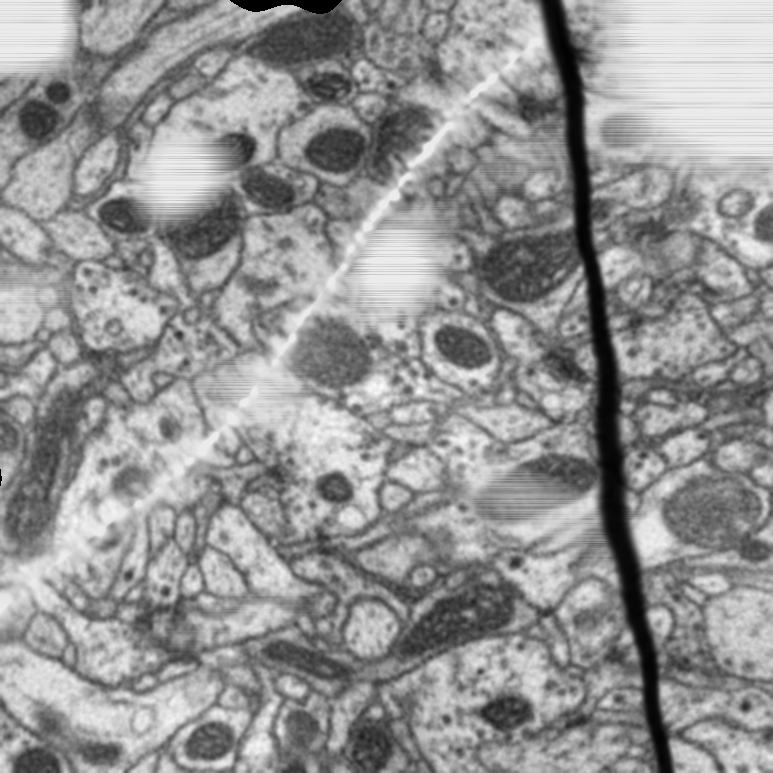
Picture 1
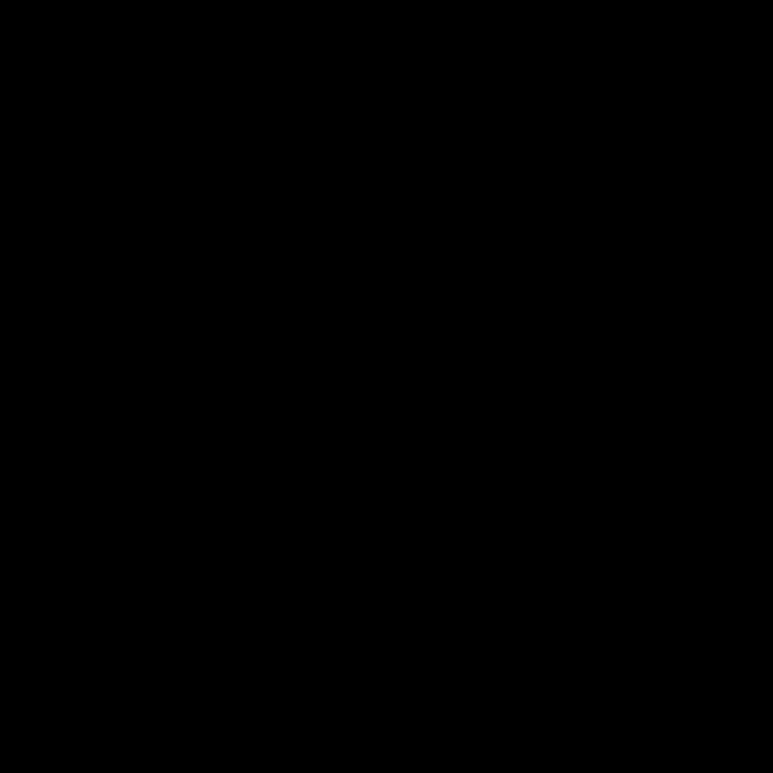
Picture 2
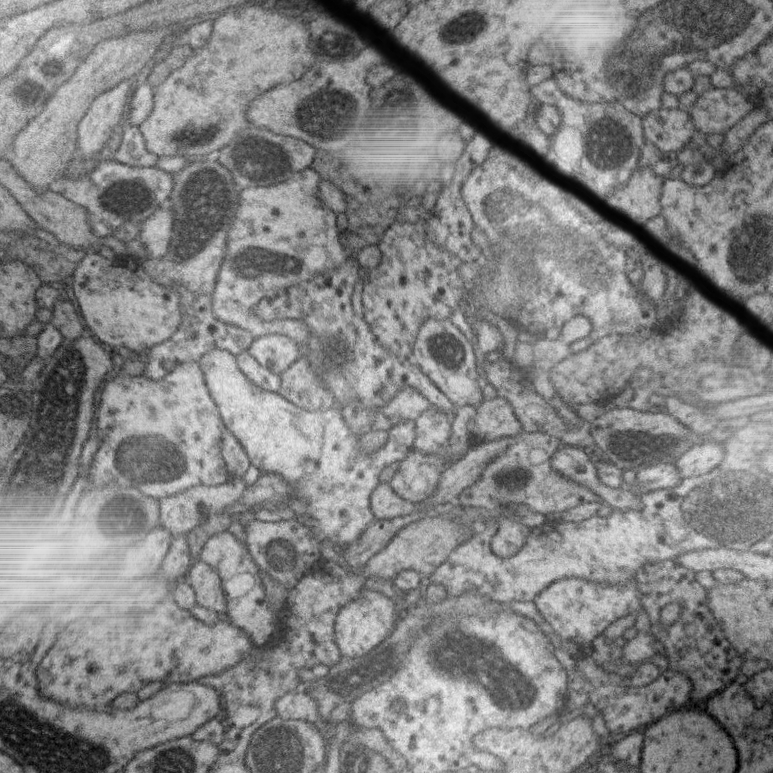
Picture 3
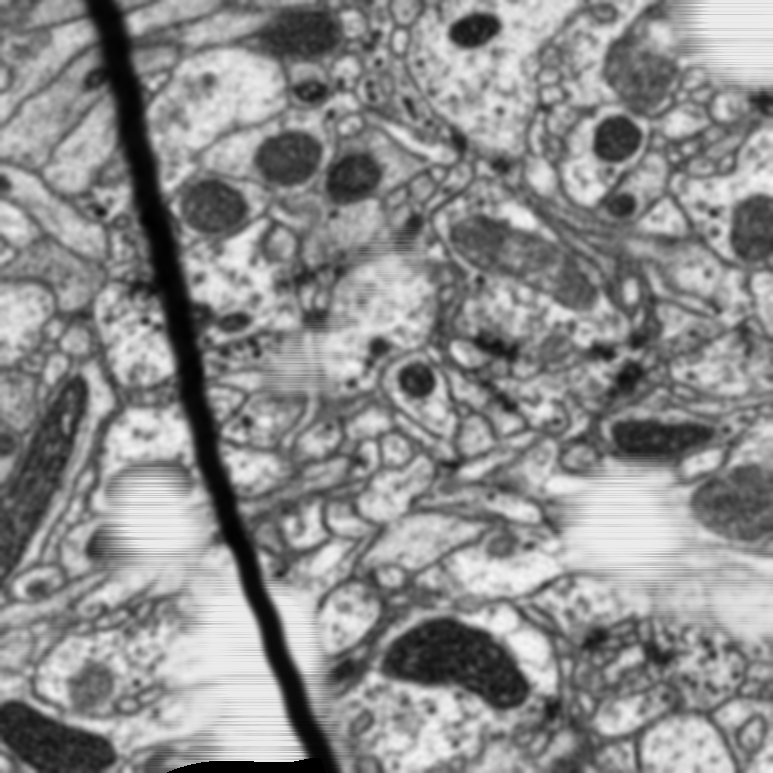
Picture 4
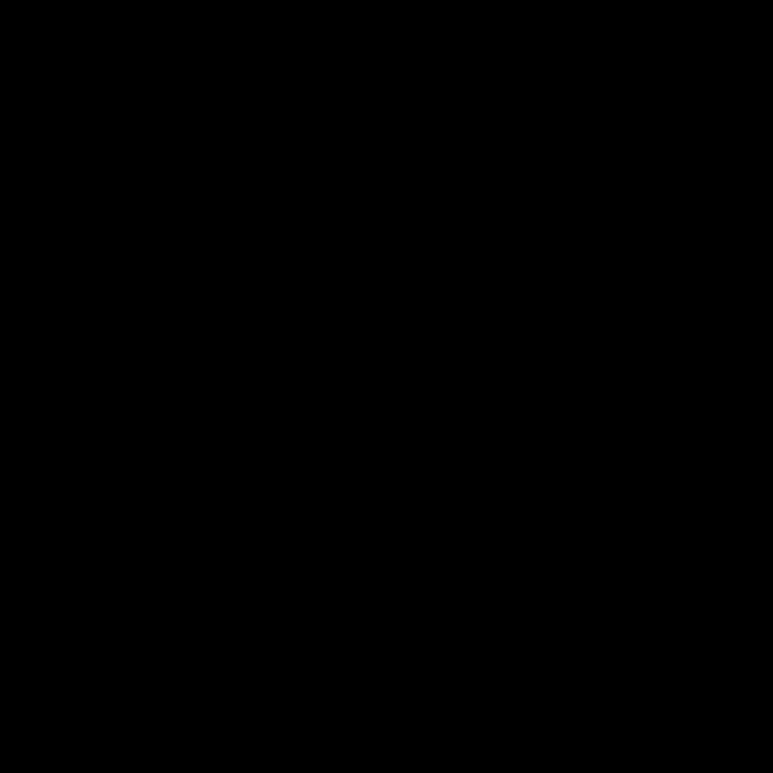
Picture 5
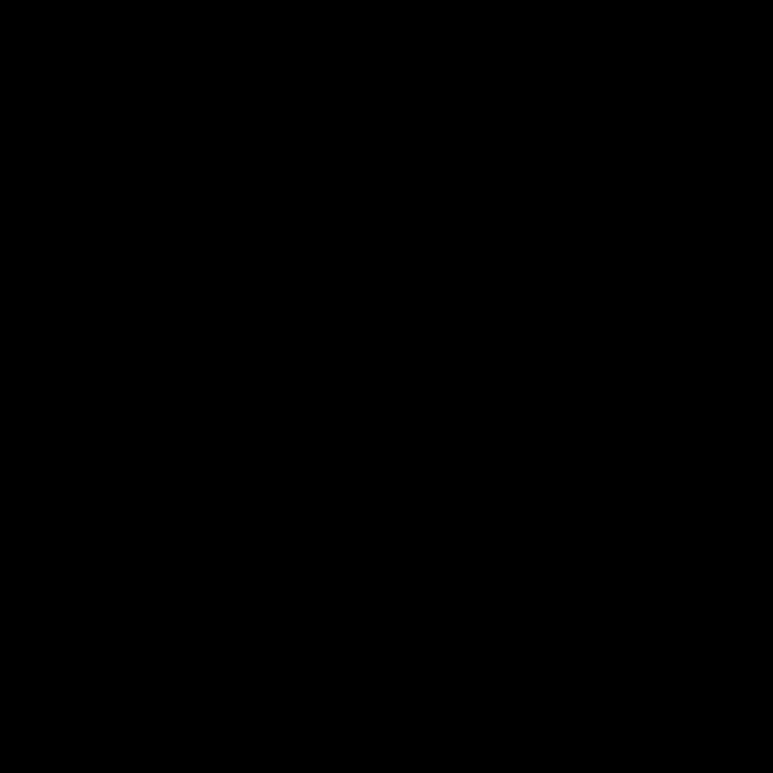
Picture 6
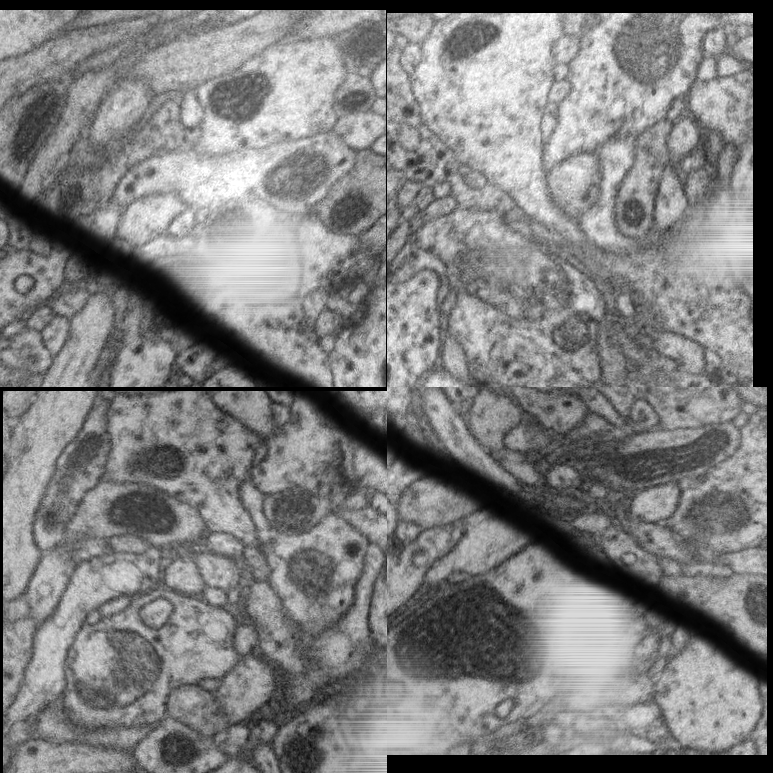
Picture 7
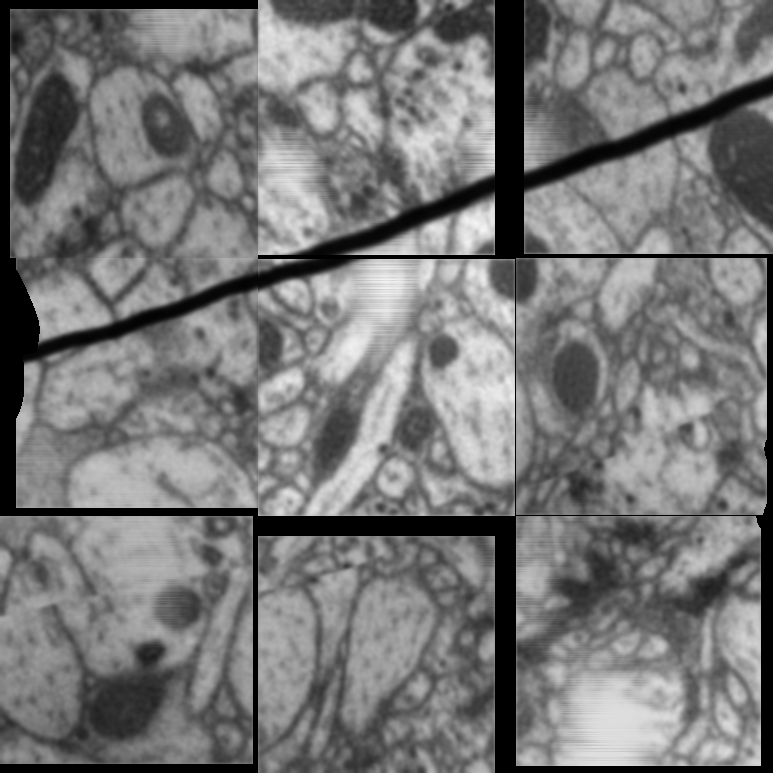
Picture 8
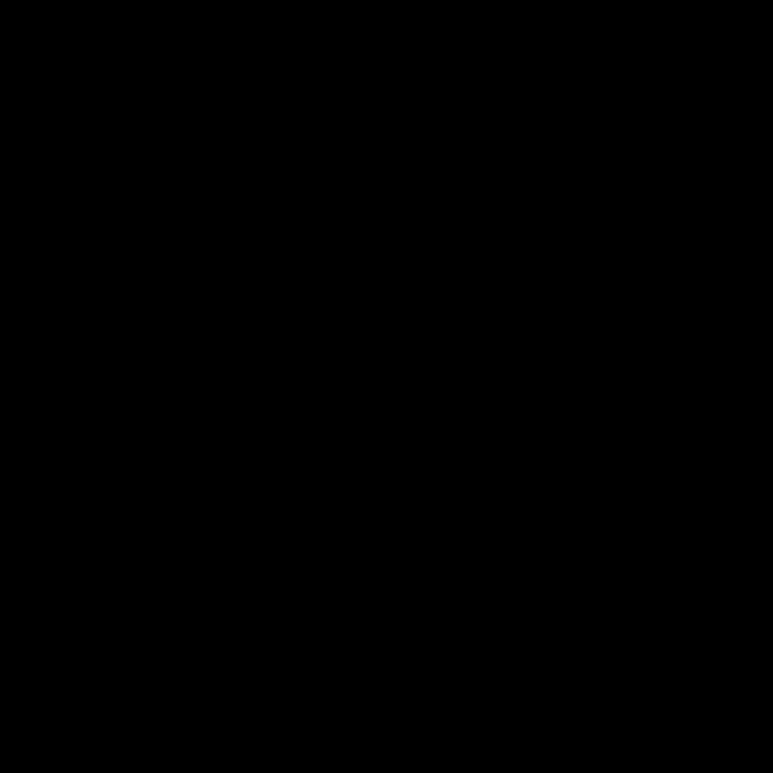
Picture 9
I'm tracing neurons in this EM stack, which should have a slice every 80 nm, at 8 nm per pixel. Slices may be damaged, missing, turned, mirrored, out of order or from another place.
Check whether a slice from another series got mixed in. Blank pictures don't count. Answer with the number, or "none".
8

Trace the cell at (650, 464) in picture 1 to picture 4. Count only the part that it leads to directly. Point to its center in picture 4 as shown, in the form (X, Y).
(538, 475)

